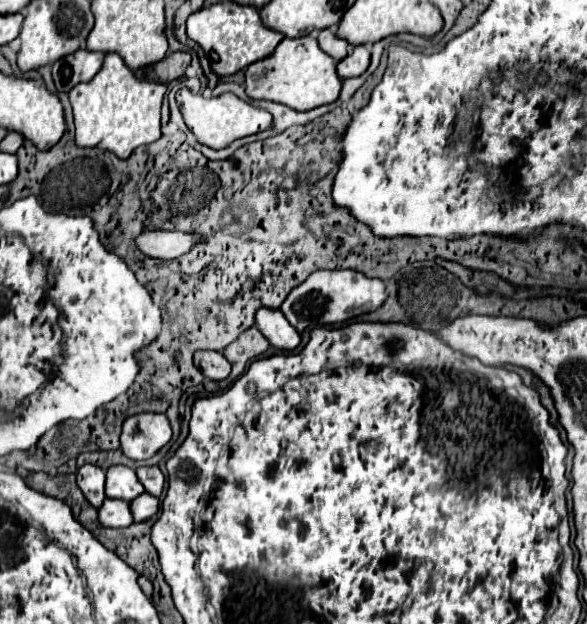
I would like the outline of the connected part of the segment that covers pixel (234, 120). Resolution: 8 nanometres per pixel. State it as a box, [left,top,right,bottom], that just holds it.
[177,87,273,149]

